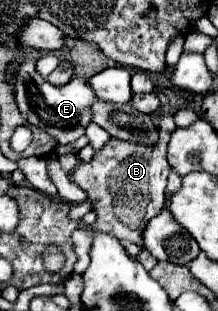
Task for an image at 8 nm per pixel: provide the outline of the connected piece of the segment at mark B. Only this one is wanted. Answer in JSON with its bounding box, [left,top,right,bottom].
[72,108,176,274]

